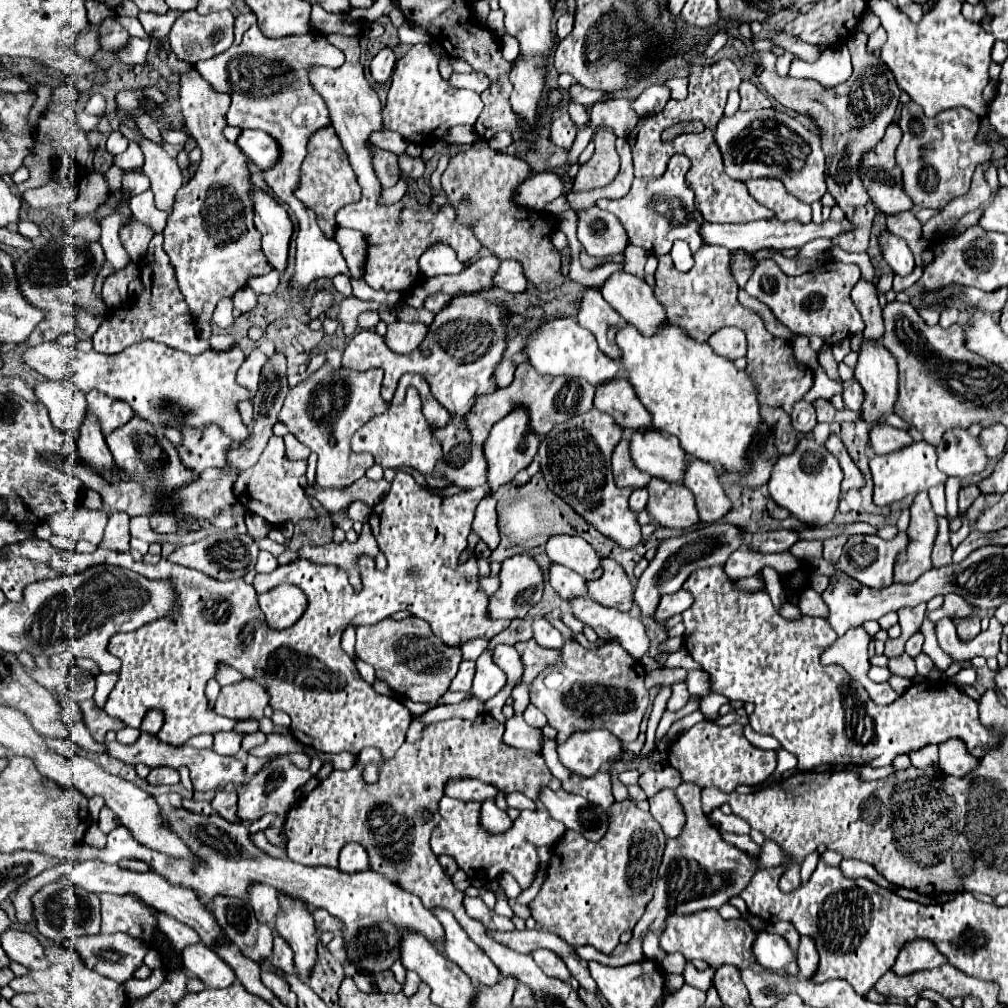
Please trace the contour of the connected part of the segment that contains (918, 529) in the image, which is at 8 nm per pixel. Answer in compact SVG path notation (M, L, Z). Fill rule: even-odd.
M919 493L911 505L911 523L907 535L907 549L897 555L895 583L911 583L931 569L931 549L937 537L937 515L927 493Z

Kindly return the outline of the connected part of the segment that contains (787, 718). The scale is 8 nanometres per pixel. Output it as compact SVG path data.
M711 565L693 571L683 587L695 597L695 603L683 613L683 641L691 657L709 675L711 691L729 699L751 701L755 705L753 714L749 716L753 731L775 737L783 749L797 757L797 769L815 769L823 763L885 767L891 765L899 755L909 755L911 751L931 743L941 745L949 739L961 739L967 745L967 751L981 759L1003 739L999 733L991 731L979 721L977 703L959 687L943 679L921 681L911 685L899 697L899 701L885 707L875 705L867 697L865 687L849 677L841 665L821 665L821 653L837 639L825 619L801 615L799 619L791 621L781 617L765 591L741 591L737 583L723 571L723 565Z

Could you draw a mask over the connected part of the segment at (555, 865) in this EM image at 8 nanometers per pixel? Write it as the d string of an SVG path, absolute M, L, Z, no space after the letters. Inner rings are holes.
M631 801L613 803L609 829L601 841L593 843L593 841L587 841L577 831L565 831L563 839L553 847L547 879L531 903L533 919L543 929L559 935L571 947L591 945L597 951L609 955L619 945L621 933L627 929L633 929L639 917L645 913L647 901L653 897L657 869L661 865L665 843L667 843L667 837L661 831L659 823L651 817L651 813L637 809L637 805Z

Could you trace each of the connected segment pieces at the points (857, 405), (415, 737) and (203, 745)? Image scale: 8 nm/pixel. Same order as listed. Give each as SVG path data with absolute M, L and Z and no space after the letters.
M851 379L851 381L847 383L847 387L843 389L841 397L843 397L843 401L845 401L845 407L857 413L857 411L861 409L861 403L863 403L863 389L861 389L859 381L857 381L857 379Z
M413 715L411 727L409 727L409 731L407 731L407 741L409 741L409 743L419 741L419 739L423 737L423 729L425 729L425 727L427 727L427 725L425 725L425 723L419 723L419 721L417 721L417 717Z
M213 733L199 735L199 737L192 737L186 743L197 749L211 749L211 747L213 747Z

